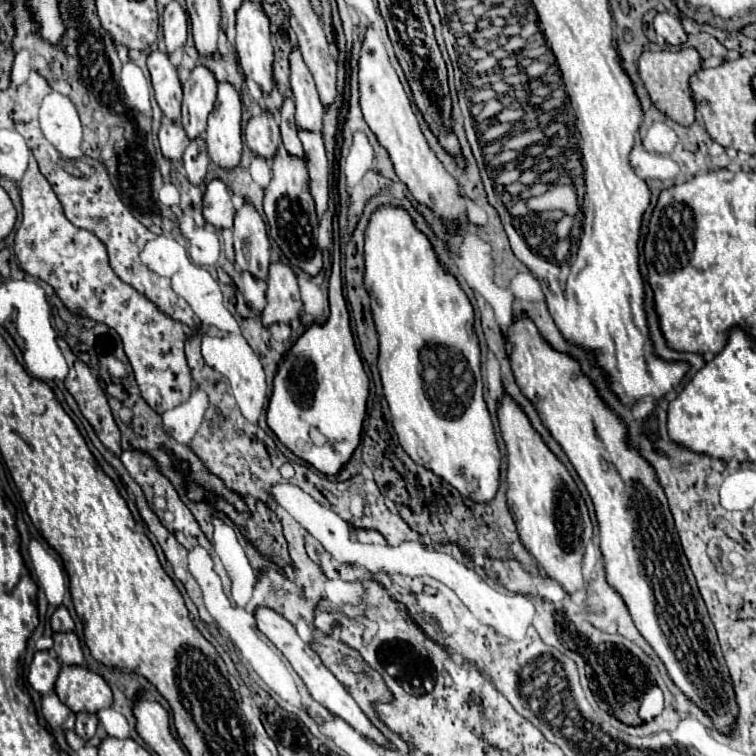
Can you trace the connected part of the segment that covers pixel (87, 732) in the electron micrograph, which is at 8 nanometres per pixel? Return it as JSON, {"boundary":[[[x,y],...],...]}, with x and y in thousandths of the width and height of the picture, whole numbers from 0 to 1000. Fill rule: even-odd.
{"boundary":[[[103,944],[101,947],[101,963],[98,968],[108,976],[108,979],[119,979],[127,968],[127,958],[130,958],[130,950],[124,944]]]}

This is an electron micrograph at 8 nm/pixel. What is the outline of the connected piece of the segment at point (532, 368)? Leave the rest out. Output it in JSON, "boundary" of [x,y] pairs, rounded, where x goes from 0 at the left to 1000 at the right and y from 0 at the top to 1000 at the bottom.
{"boundary":[[[693,418],[685,426],[677,426],[672,444],[677,452],[675,481],[688,519],[709,537],[717,561],[741,587],[786,664],[788,688],[794,696],[794,730],[799,738],[802,770],[823,788],[839,828],[876,873],[884,894],[897,907],[897,913],[942,952],[944,963],[952,971],[968,971],[976,950],[968,897],[960,884],[944,825],[923,783],[913,746],[902,730],[884,661],[868,635],[865,619],[854,608],[849,608],[841,595],[833,595],[828,590],[828,561],[796,532],[780,503],[770,495],[767,481],[751,468],[735,466],[728,455],[722,455],[704,423]]]}

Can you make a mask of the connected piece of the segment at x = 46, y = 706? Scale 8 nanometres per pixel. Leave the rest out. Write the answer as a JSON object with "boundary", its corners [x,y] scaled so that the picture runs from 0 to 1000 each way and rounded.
{"boundary":[[[66,915],[56,921],[56,944],[58,944],[58,952],[66,958],[66,963],[77,966],[95,942],[77,926],[71,915]]]}

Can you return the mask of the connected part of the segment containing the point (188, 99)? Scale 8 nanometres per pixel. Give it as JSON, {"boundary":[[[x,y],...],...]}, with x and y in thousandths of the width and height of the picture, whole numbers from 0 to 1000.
{"boundary":[[[270,87],[257,90],[249,108],[243,111],[243,135],[238,159],[251,185],[270,177],[272,156],[283,143],[283,135],[286,135],[286,106],[280,95]]]}

